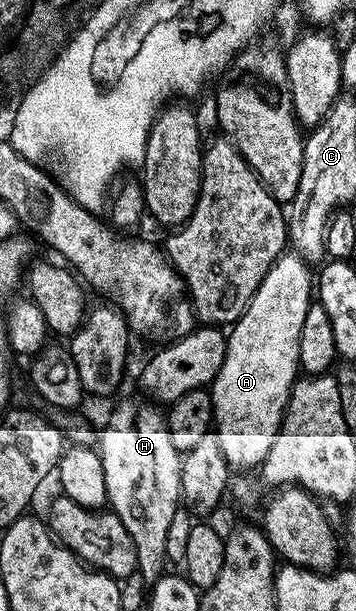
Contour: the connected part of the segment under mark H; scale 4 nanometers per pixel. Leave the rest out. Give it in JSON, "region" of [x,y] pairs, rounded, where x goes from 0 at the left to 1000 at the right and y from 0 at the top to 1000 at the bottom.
{"region":[[[357,655],[326,664],[323,676],[275,709],[272,738],[295,763],[309,836],[340,848],[351,867],[362,867],[362,881],[374,881],[388,935],[402,938],[404,949],[433,953],[461,941],[458,923],[472,921],[466,882],[486,841],[508,831],[514,756],[475,720],[466,679],[433,660],[402,655]]]}

